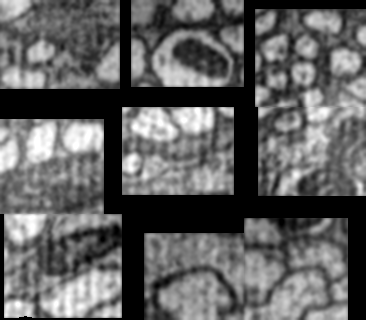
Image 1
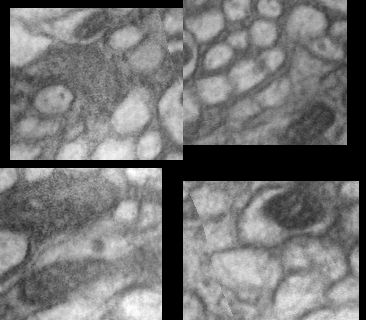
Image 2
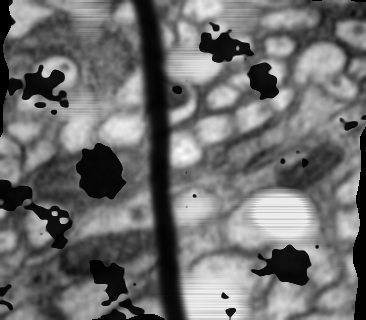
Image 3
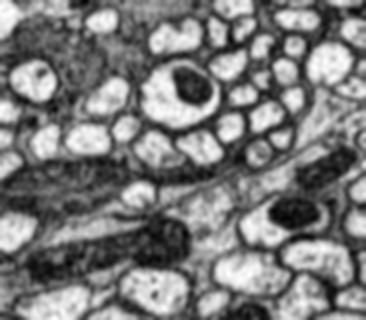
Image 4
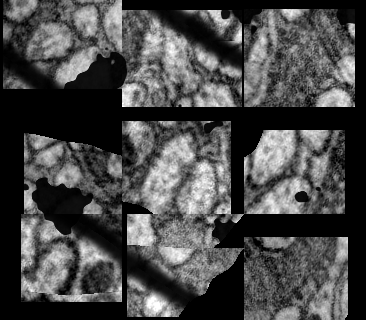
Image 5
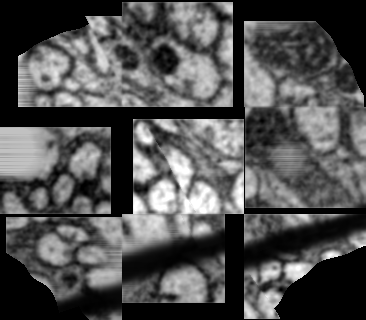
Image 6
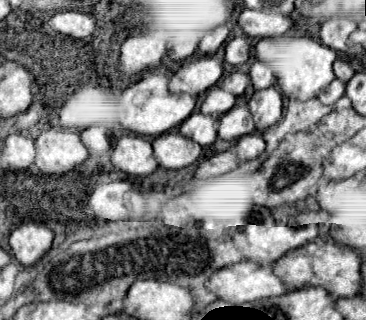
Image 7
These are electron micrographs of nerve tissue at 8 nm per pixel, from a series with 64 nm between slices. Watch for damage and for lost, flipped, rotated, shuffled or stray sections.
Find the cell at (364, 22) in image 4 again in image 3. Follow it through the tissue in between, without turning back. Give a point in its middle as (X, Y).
(357, 35)

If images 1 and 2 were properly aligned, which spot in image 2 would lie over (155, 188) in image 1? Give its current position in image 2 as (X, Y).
(152, 232)

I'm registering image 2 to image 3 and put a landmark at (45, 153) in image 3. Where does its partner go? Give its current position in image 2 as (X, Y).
(4, 183)

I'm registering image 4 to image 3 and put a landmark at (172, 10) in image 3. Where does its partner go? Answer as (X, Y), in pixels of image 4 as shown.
(204, 4)

